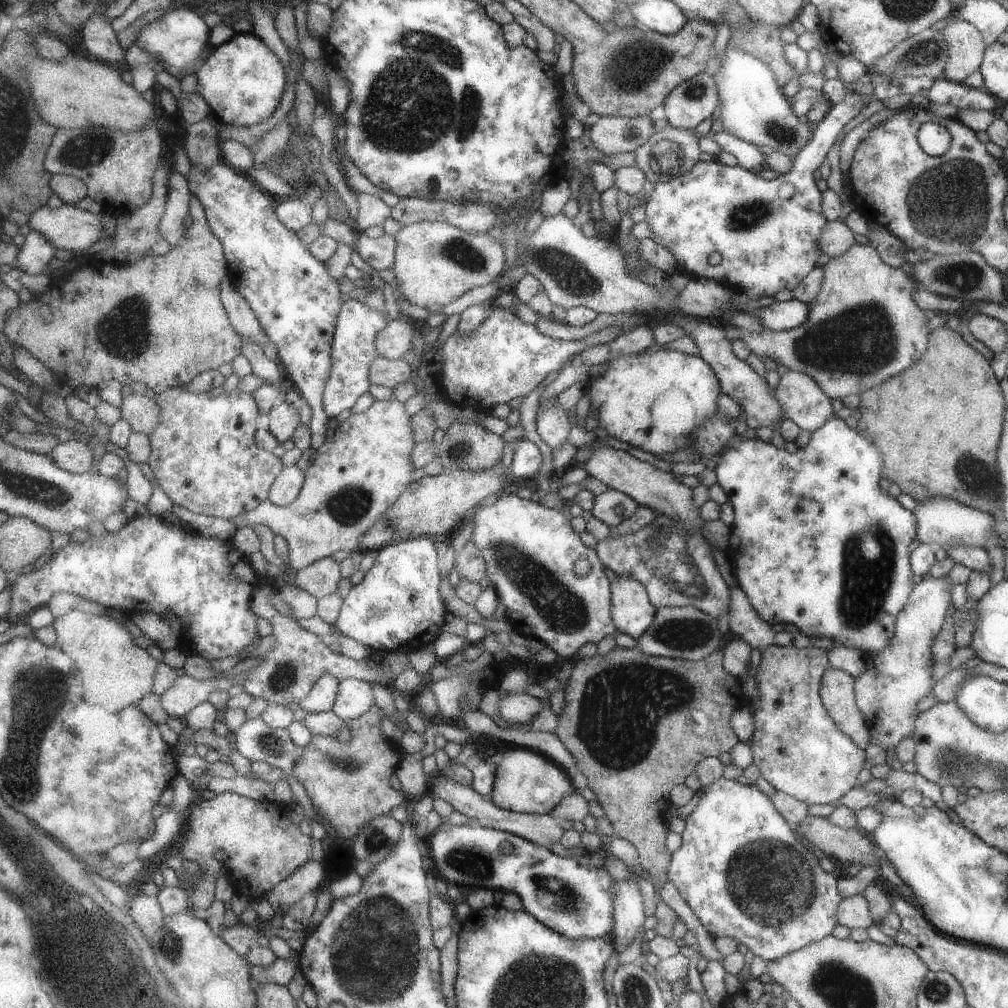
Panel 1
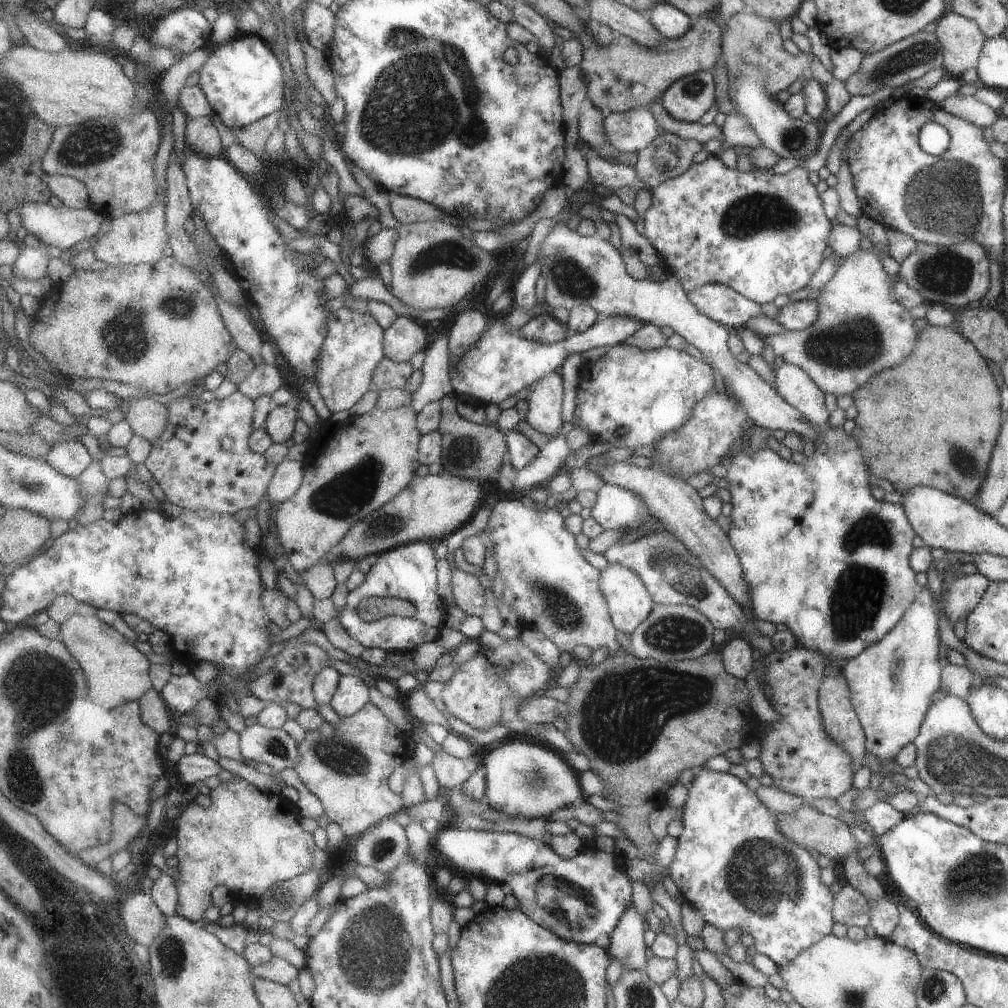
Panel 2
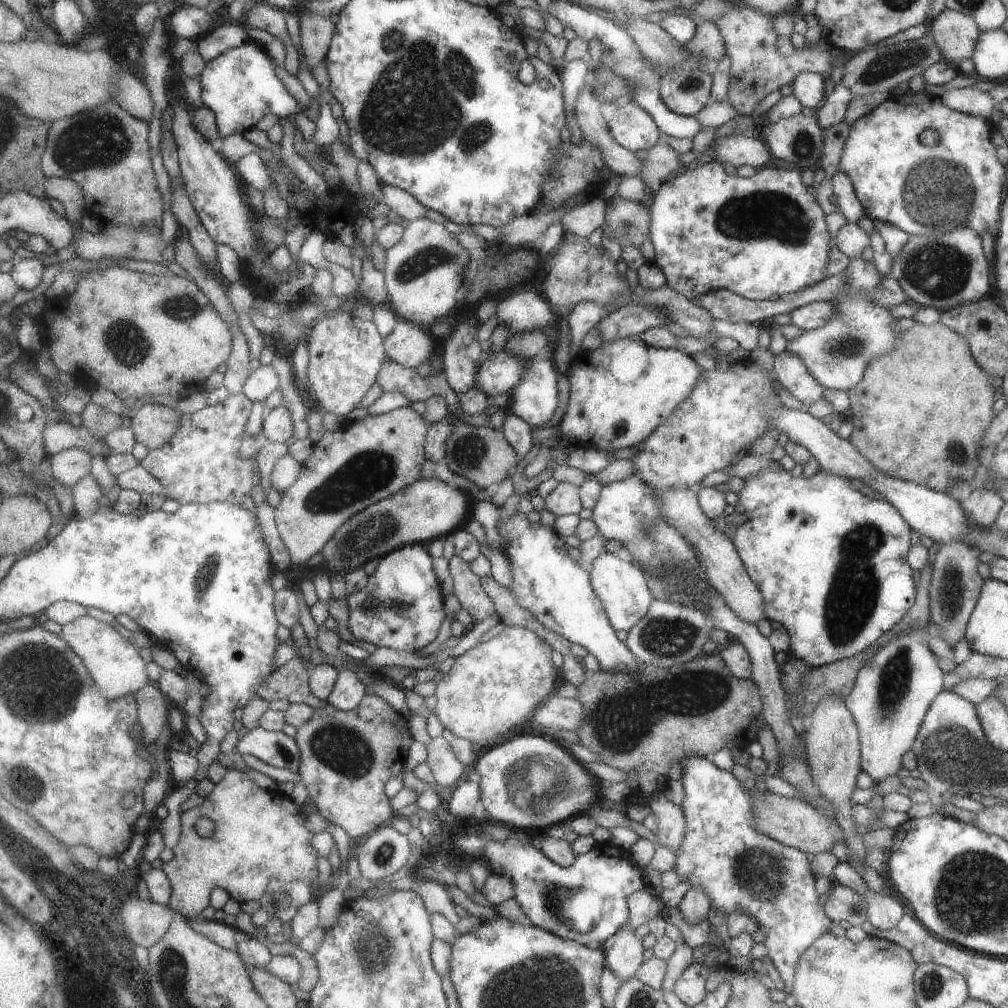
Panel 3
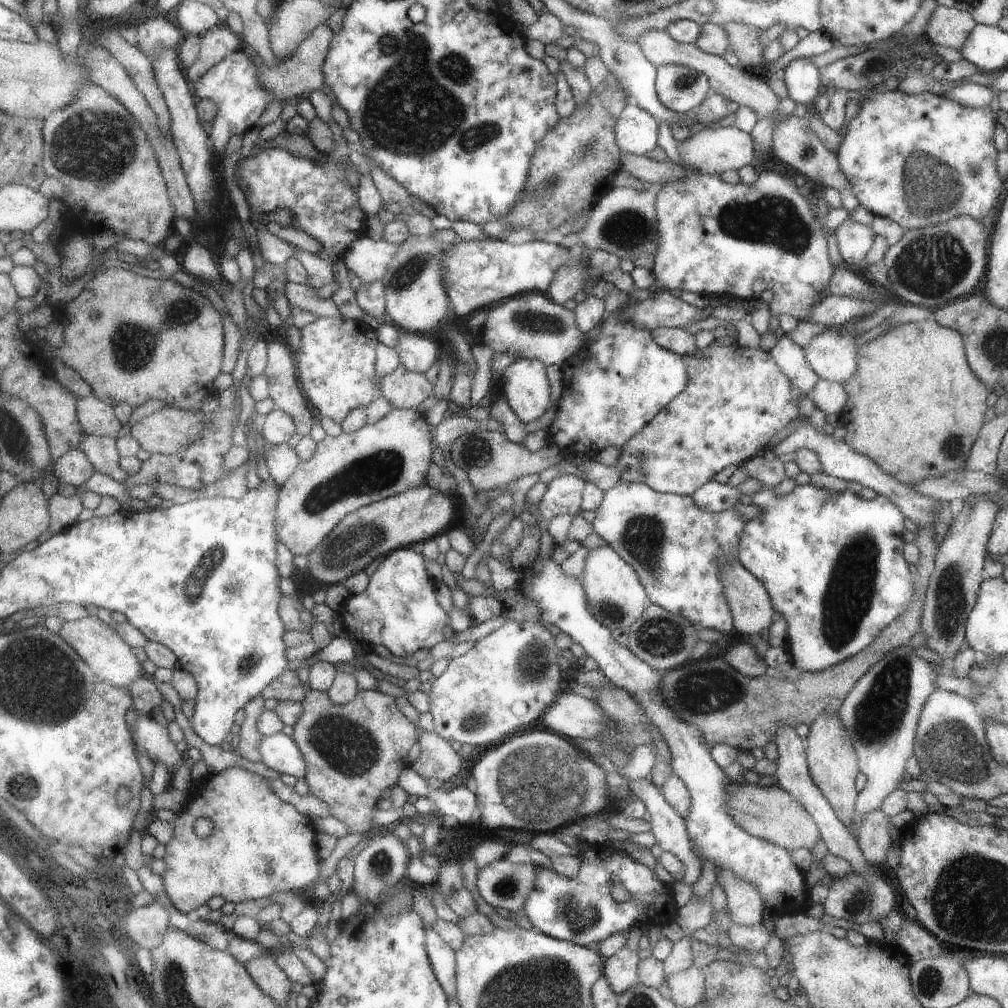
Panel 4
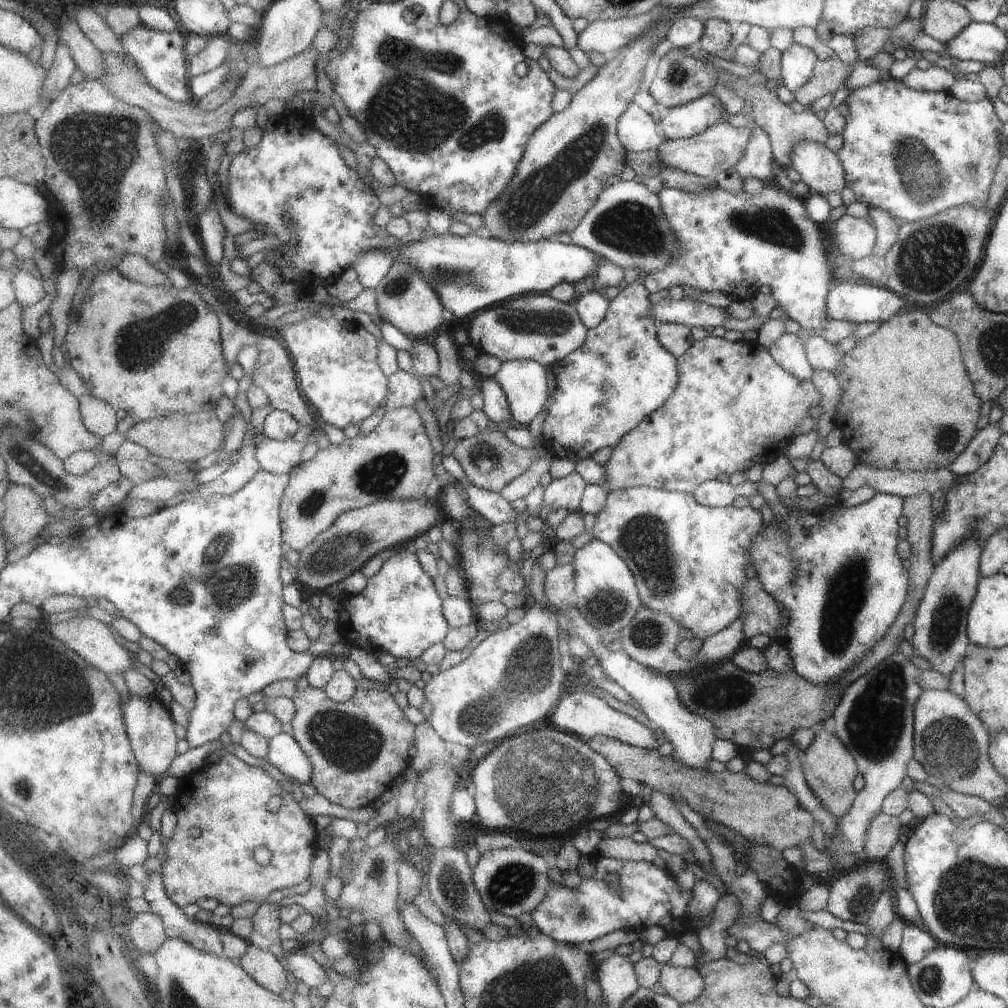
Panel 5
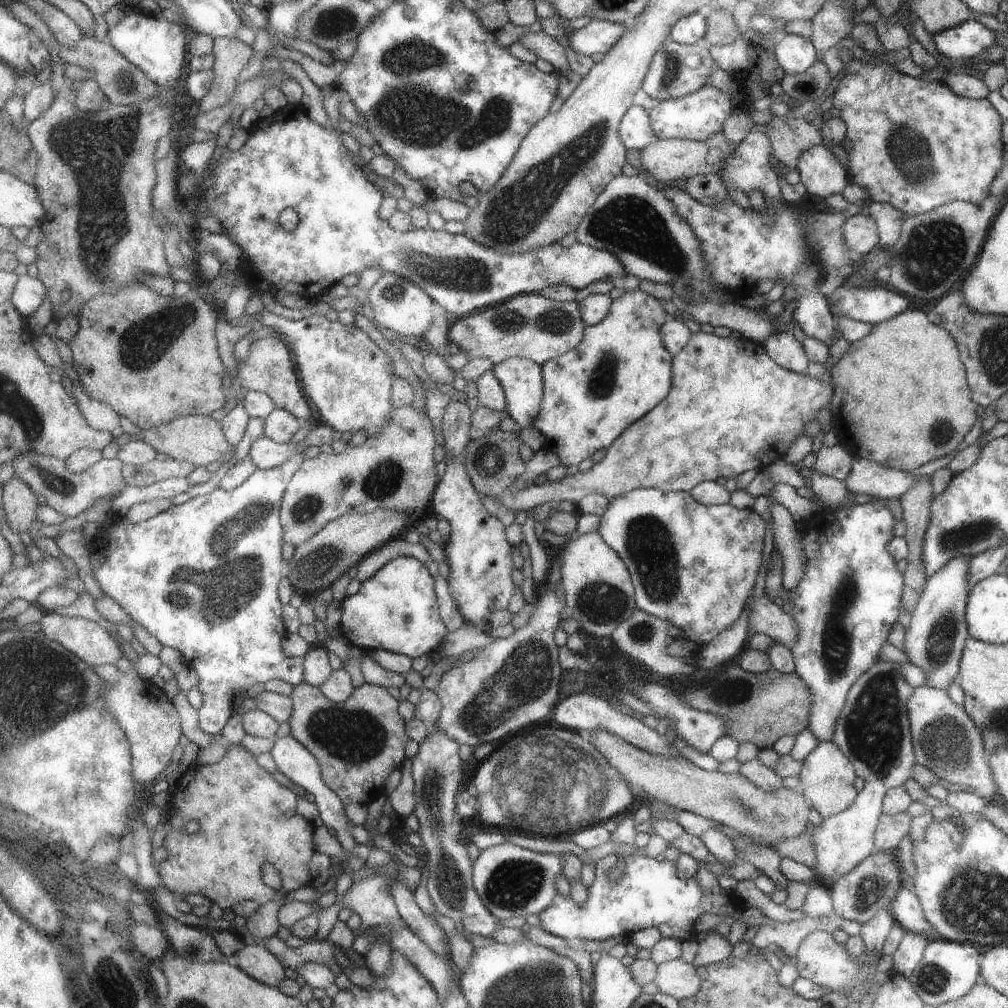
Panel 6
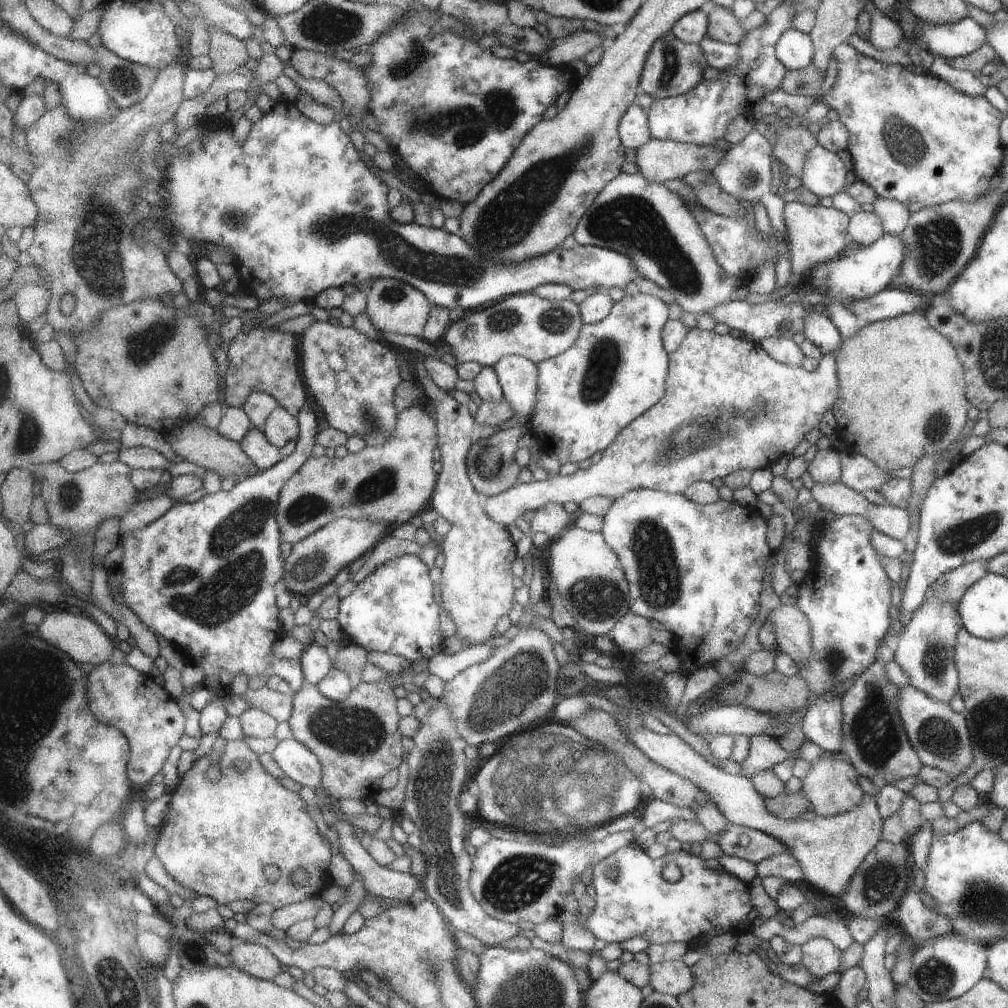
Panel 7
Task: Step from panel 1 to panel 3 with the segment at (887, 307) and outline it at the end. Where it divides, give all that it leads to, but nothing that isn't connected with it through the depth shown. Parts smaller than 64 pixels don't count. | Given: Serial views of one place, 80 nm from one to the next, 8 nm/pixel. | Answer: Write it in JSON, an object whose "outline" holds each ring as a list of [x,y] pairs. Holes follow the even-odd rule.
{"outline":[[[862,257],[849,259],[842,271],[848,282],[848,291],[845,295],[827,301],[834,306],[834,315],[824,325],[803,331],[795,340],[788,340],[784,348],[803,361],[810,375],[823,389],[846,391],[859,382],[871,359],[876,359],[893,348],[899,336],[897,330],[903,330],[903,325],[907,323],[893,318],[889,314],[889,308],[877,306],[870,300],[871,291],[883,278],[875,270],[873,262],[867,262]]]}

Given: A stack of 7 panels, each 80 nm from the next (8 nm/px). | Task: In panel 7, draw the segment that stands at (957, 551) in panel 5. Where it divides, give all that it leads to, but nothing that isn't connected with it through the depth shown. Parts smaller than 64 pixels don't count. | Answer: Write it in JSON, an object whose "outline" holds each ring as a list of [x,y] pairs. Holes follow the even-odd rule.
{"outline":[[[925,592],[921,604],[913,611],[911,618],[904,624],[901,634],[892,642],[893,659],[907,674],[907,685],[920,690],[931,698],[947,703],[958,691],[958,676],[953,662],[952,646],[956,632],[961,628],[956,614],[956,602],[938,601]]]}

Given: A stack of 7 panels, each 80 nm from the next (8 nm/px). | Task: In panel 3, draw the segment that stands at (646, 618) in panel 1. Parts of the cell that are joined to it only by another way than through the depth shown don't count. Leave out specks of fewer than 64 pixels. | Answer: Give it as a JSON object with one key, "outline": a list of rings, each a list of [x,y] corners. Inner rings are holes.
{"outline":[[[603,551],[590,566],[590,575],[593,588],[596,590],[596,595],[600,598],[603,608],[607,613],[609,622],[613,625],[615,630],[630,631],[639,620],[641,620],[650,609],[651,603],[655,597],[652,595],[646,572],[635,562],[622,557],[619,552]]]}

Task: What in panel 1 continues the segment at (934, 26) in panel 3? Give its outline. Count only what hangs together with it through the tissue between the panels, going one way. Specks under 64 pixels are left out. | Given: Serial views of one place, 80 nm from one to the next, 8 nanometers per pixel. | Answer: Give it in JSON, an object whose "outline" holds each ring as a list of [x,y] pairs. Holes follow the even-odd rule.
{"outline":[[[957,18],[949,21],[940,31],[946,46],[946,61],[940,78],[961,83],[967,75],[978,70],[985,47],[981,33],[972,24]]]}

